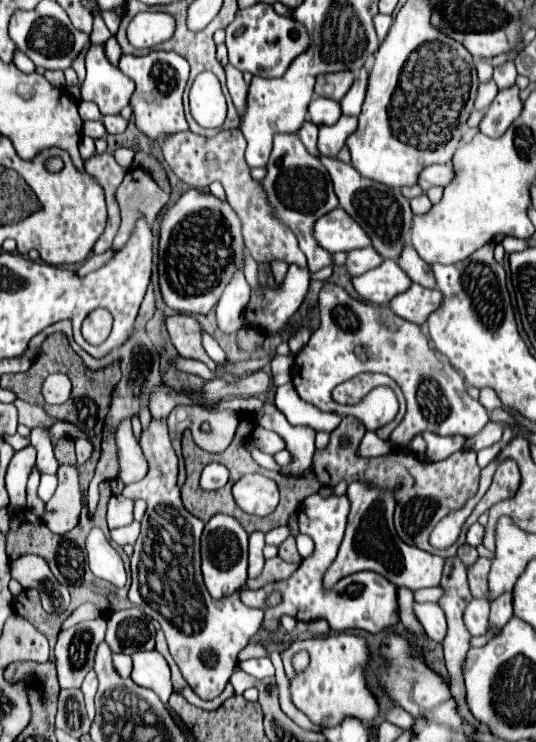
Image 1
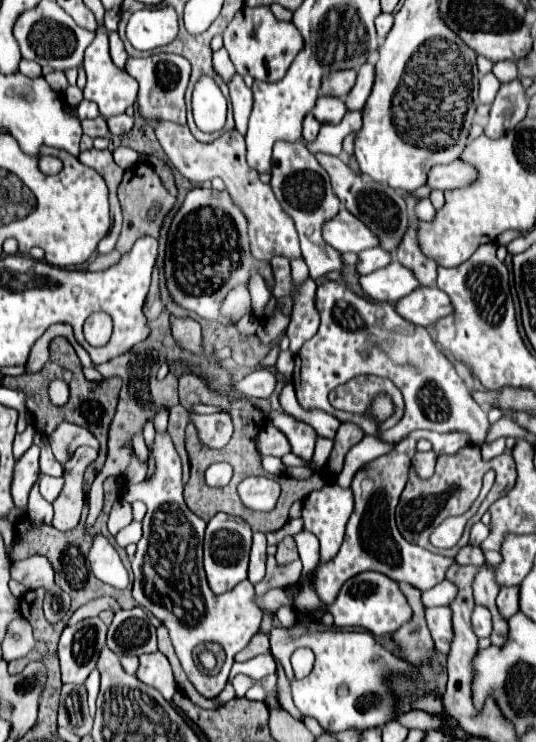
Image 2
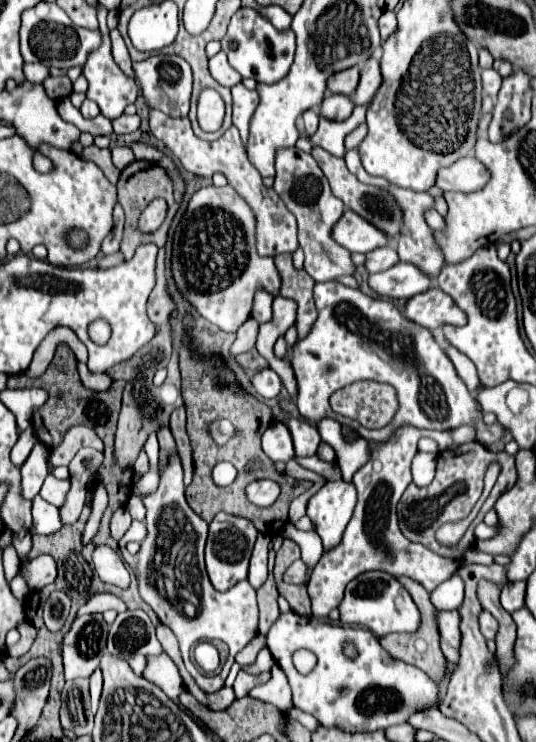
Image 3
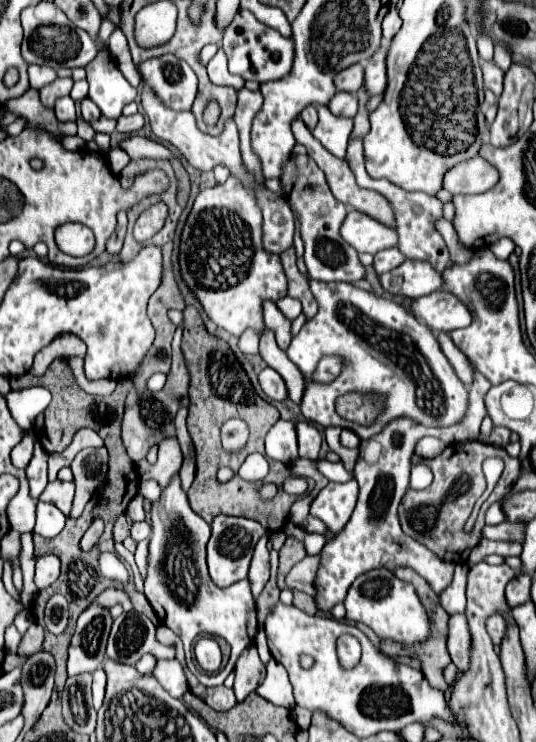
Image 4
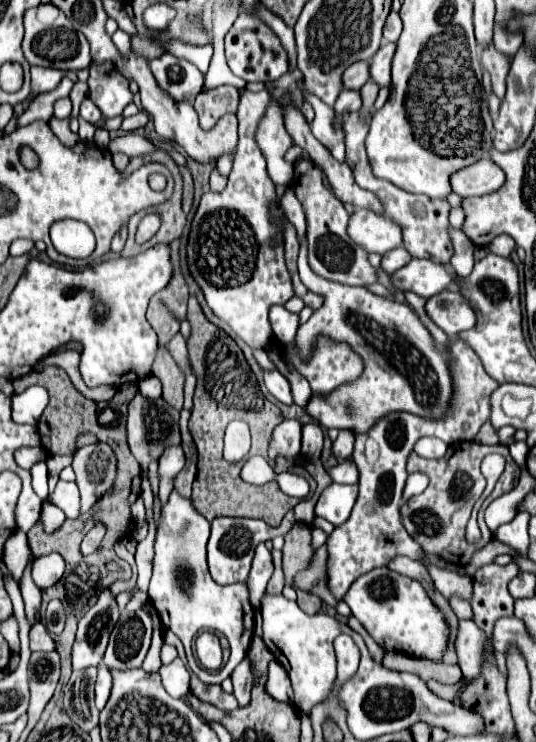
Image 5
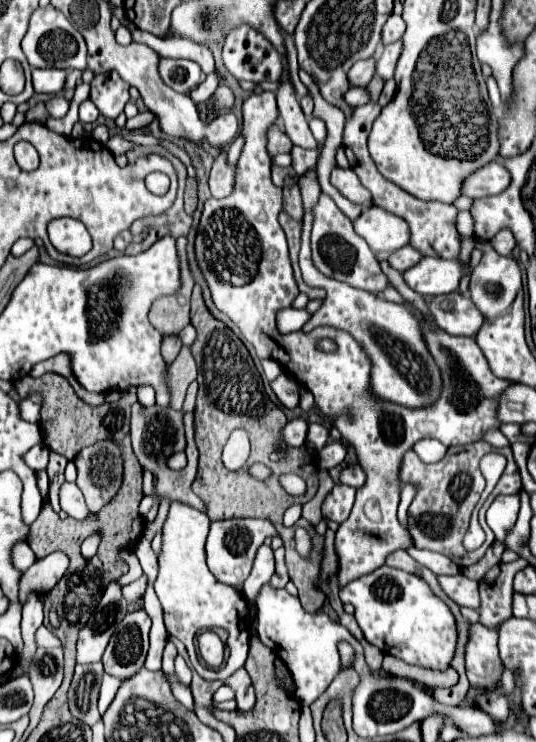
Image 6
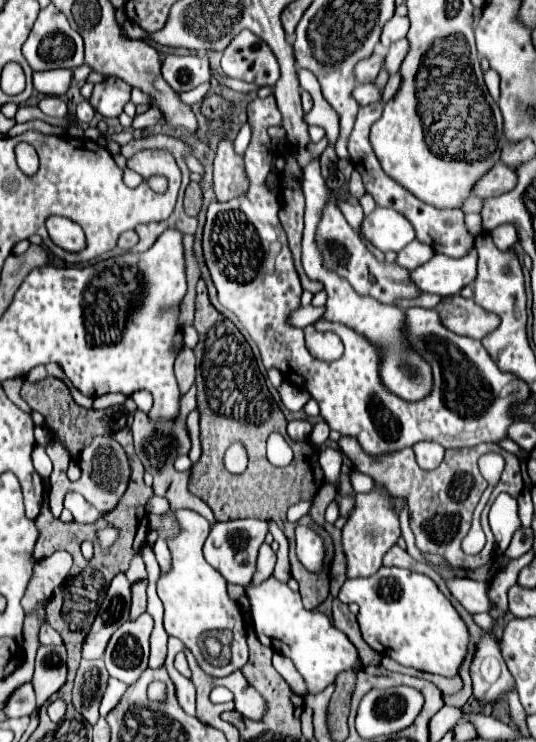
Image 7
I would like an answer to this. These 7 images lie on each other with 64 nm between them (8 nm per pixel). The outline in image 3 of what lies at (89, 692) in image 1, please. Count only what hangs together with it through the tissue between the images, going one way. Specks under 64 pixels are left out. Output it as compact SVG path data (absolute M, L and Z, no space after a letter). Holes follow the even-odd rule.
M99 668L94 670L94 674L90 676L90 702L91 702L91 711L96 713L101 693L102 693L102 672Z

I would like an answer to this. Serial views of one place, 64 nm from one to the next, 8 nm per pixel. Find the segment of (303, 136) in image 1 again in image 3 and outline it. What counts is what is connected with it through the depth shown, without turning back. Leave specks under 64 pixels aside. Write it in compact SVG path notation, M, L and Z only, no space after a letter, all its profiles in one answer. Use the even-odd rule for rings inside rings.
M306 110L302 114L302 124L304 124L304 132L312 136L318 130L318 114L314 110Z

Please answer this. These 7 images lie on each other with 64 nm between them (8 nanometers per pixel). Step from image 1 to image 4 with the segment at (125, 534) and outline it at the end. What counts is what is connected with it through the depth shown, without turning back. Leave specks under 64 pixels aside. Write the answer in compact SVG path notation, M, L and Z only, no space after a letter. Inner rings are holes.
M134 522L132 524L132 530L130 530L130 536L140 542L140 540L146 540L150 536L150 524L148 522Z

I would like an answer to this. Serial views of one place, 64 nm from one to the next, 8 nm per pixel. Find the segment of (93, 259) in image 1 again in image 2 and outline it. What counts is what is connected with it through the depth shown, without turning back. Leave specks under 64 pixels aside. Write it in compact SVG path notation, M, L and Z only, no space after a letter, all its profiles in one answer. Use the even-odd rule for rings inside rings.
M138 162L138 164L134 164L132 168L128 168L128 170L124 172L124 180L122 180L122 184L118 186L118 198L120 198L120 206L122 206L122 214L124 214L122 232L120 232L120 238L118 238L118 242L116 242L116 250L118 250L118 252L112 250L110 254L100 254L100 256L96 256L96 260L92 260L86 270L99 271L108 268L108 266L112 266L112 264L116 264L116 262L120 260L120 252L122 252L122 254L128 252L128 248L132 248L132 244L134 244L142 234L150 234L150 236L156 236L156 238L158 238L162 220L164 220L164 216L170 212L170 208L172 208L174 202L176 202L176 198L168 194L168 190L162 186L158 174L156 174L156 172L152 170L152 166L146 164L146 162ZM154 204L160 206L160 208L158 208L158 214L156 214L156 218L148 218L148 212L150 212L150 208L152 208Z

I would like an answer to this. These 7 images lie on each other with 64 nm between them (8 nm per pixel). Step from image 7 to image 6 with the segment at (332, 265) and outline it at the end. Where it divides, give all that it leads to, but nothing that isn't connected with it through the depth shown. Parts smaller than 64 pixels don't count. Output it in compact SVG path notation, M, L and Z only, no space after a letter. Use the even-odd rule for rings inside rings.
M320 194L318 204L314 206L314 222L312 222L312 262L314 266L328 278L346 282L354 288L380 294L388 286L388 278L382 274L380 264L374 258L374 252L368 248L356 232L352 232L352 222L344 216L344 212L334 204L330 196Z

